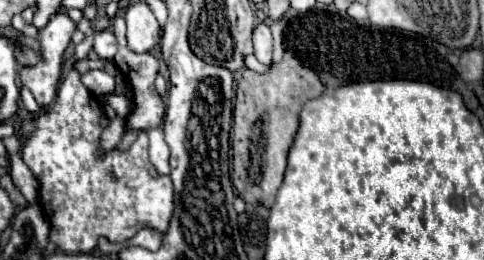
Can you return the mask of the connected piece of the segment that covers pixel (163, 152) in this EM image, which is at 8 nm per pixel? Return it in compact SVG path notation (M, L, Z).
M154 127L154 129L146 131L146 133L148 133L148 137L150 137L150 147L148 147L148 151L150 151L150 163L156 167L156 171L158 171L160 175L170 173L170 167L168 167L170 149L168 149L168 145L166 145L166 141L164 141L162 129L160 129L160 127Z

